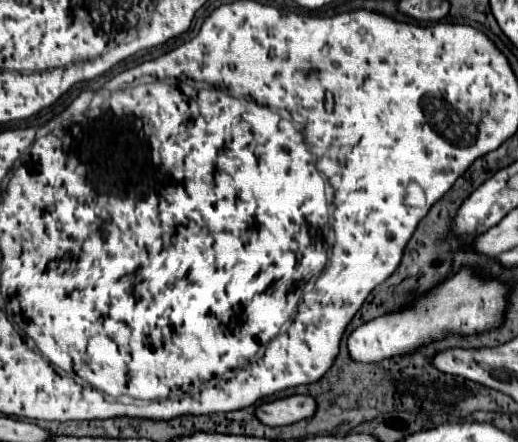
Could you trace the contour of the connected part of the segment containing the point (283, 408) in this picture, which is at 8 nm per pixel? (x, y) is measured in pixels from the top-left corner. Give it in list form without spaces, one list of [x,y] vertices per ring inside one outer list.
[[[286,396],[256,406],[254,416],[266,426],[294,424],[302,418],[310,418],[316,410],[316,402],[310,396]]]

